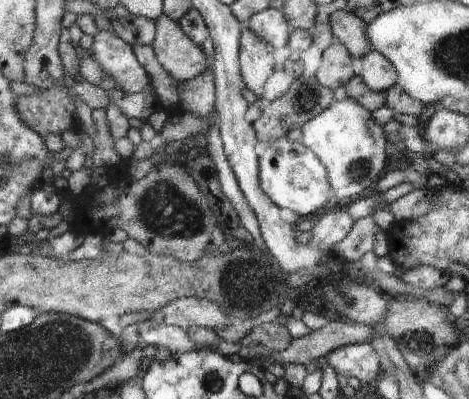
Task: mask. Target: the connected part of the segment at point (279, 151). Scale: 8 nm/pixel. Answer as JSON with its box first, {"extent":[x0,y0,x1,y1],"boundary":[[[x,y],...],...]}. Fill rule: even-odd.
{"extent":[259,137,334,216],"boundary":[[[283,137],[270,143],[271,146],[259,157],[259,184],[261,184],[263,194],[269,196],[269,200],[273,200],[281,211],[291,210],[291,212],[295,212],[299,216],[315,214],[319,208],[323,208],[333,198],[334,188],[330,184],[326,166],[314,152],[311,152],[310,148],[307,148],[305,144],[301,144],[299,141],[293,142],[287,137]]]}

